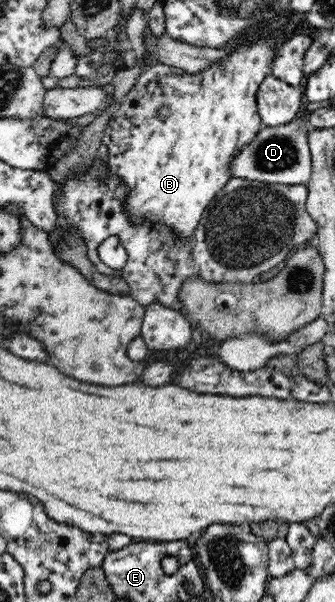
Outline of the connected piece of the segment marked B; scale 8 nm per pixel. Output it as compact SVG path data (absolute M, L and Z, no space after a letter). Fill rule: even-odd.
M267 27L259 32L258 40L240 46L198 74L170 65L145 67L136 84L126 90L125 98L115 107L101 139L108 148L107 172L111 178L119 178L129 190L123 202L123 211L134 226L145 220L146 231L152 232L161 224L167 226L174 238L193 236L208 204L232 178L232 160L248 142L254 140L262 126L257 109L257 92L260 83L272 75L275 40L280 33L276 27ZM164 108L169 108L170 115L162 115Z

